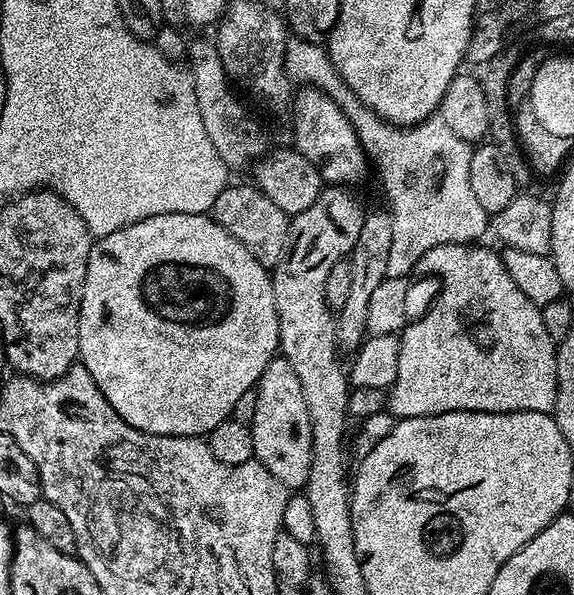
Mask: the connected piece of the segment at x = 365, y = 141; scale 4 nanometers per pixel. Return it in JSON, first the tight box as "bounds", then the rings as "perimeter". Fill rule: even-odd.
{"bounds":[285,38,490,279],"perimeter":[[[289,38],[285,53],[285,73],[293,84],[319,87],[326,92],[346,113],[350,125],[360,138],[360,144],[368,152],[368,158],[380,170],[380,183],[384,191],[397,203],[395,214],[408,215],[408,219],[393,218],[394,241],[390,244],[390,257],[386,260],[386,273],[390,279],[403,279],[416,271],[418,261],[430,253],[430,249],[438,249],[438,245],[458,245],[459,243],[476,243],[484,234],[489,234],[490,217],[478,205],[474,192],[470,190],[470,157],[473,148],[458,133],[450,130],[450,125],[439,117],[433,117],[418,123],[414,127],[401,129],[385,119],[379,119],[358,96],[342,81],[342,77],[334,69],[327,50],[319,43],[308,43],[304,39]]]}

